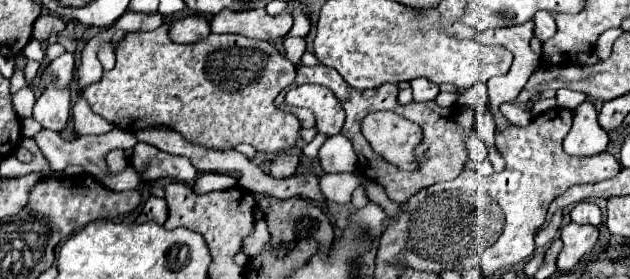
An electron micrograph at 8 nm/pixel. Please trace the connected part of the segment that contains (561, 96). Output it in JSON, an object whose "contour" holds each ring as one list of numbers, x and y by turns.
{"contour":[[561,88,557,90,557,106,559,108,567,108,567,110,575,110,581,102,585,102,587,98,583,96,583,92,573,92,573,90,567,90,567,88]]}

